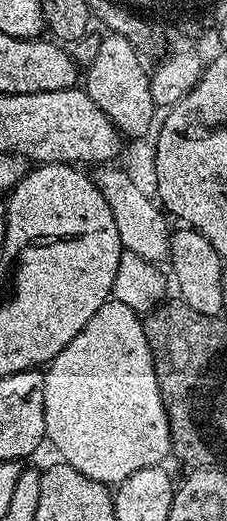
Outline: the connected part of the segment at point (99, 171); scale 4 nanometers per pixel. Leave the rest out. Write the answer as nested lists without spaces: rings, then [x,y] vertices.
[[[96,166],[93,178],[105,201],[109,201],[109,209],[113,209],[113,221],[117,221],[117,233],[121,233],[124,252],[136,254],[153,264],[162,264],[168,258],[173,234],[172,228],[167,228],[168,216],[162,206],[154,198],[142,194],[122,166]]]

